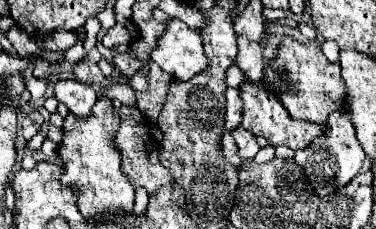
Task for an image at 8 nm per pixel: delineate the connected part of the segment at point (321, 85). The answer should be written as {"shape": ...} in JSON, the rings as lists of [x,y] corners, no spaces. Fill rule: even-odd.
{"shape":[[[286,36],[278,50],[278,56],[264,68],[262,82],[270,86],[286,106],[286,110],[296,120],[310,120],[318,124],[328,124],[328,114],[332,110],[344,108],[344,80],[340,76],[340,66],[330,64],[322,54],[320,46],[300,44]]]}

